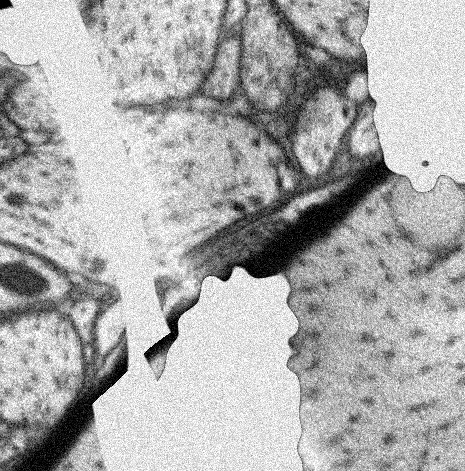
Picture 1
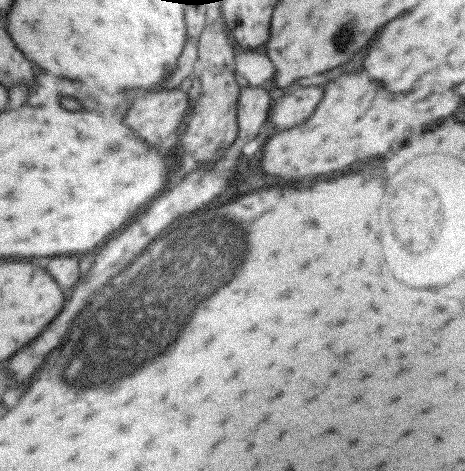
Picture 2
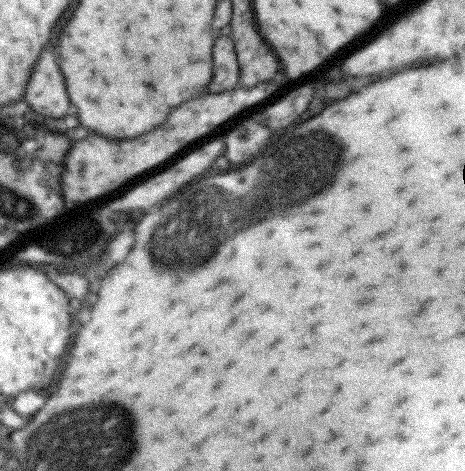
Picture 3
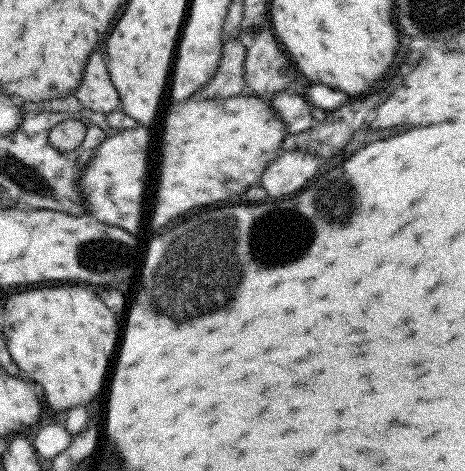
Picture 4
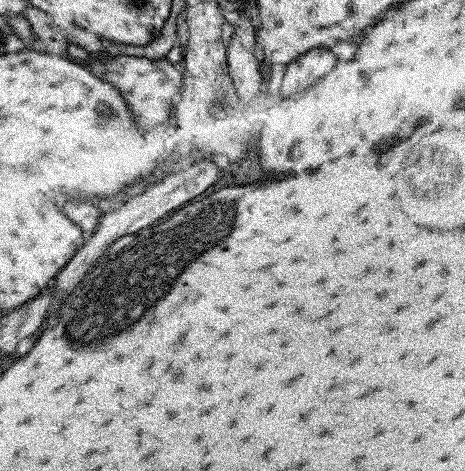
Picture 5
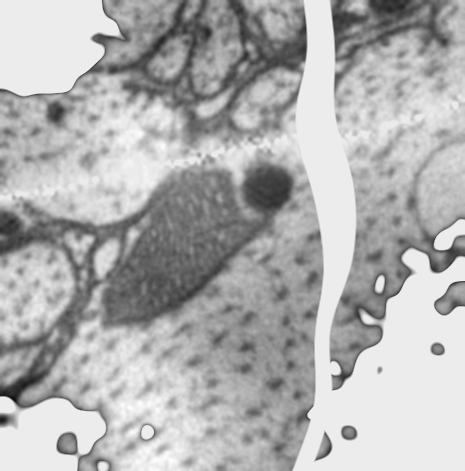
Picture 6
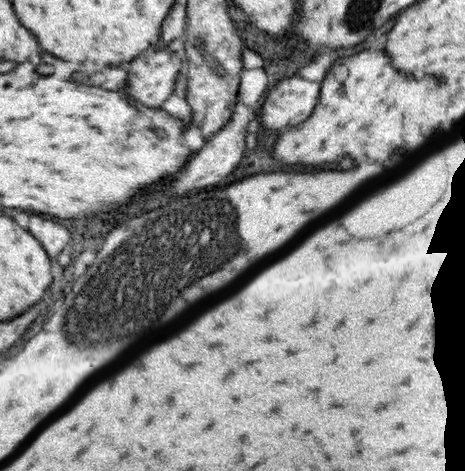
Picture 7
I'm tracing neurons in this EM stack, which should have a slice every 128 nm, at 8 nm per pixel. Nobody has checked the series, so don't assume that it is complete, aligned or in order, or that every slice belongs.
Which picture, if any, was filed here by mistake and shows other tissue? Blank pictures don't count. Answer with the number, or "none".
none

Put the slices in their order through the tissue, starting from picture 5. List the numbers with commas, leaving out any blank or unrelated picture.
5, 2, 7, 6, 1, 4, 3

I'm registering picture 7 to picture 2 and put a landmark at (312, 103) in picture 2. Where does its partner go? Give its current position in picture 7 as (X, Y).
(315, 93)

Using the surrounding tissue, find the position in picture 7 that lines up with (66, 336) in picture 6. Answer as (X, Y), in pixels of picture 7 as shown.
(38, 339)

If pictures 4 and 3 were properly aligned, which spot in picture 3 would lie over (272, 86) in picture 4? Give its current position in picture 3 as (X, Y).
(254, 82)

